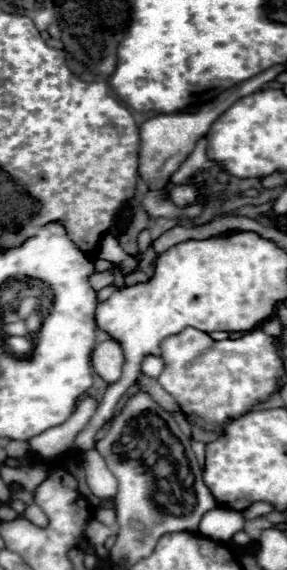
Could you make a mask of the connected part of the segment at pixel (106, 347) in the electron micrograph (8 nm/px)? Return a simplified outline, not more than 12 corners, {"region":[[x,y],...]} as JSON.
{"region":[[100,342],[92,352],[94,372],[108,384],[122,376],[122,348]]}

